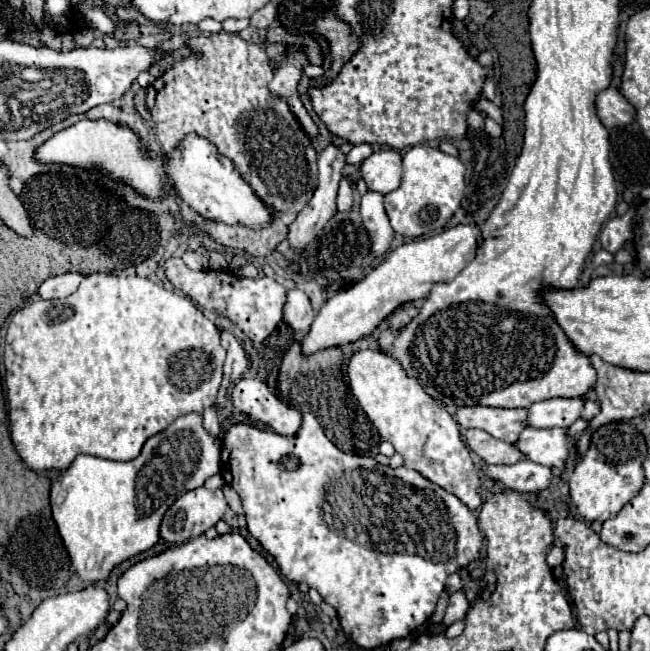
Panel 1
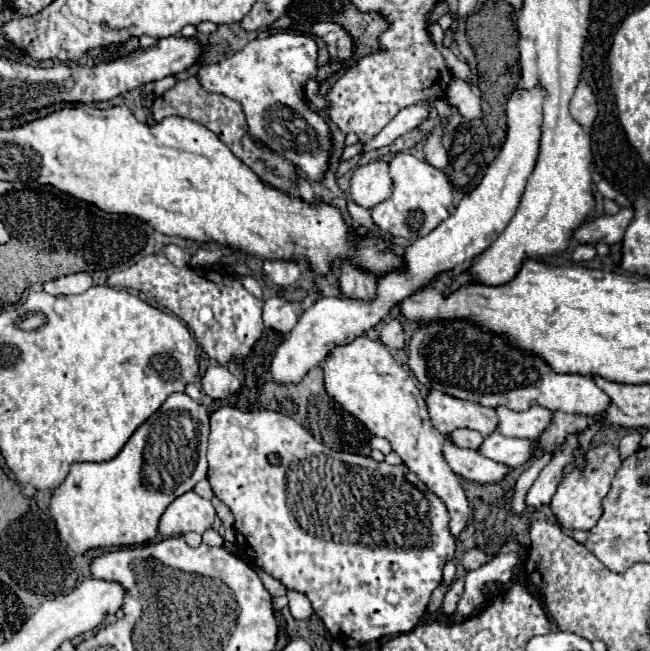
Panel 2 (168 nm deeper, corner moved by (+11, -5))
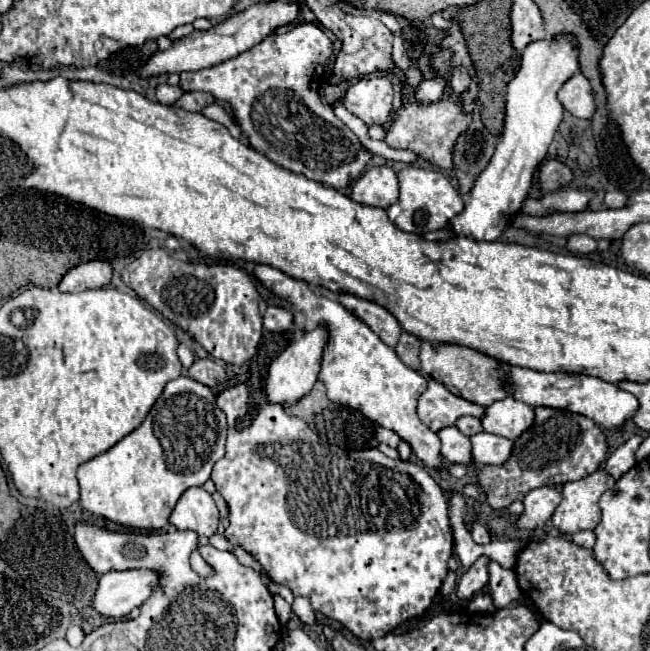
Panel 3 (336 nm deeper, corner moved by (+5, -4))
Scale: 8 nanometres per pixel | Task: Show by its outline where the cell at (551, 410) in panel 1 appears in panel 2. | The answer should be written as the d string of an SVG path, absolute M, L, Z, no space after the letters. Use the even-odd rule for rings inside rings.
M497 406L495 412L499 418L497 432L503 436L513 436L513 438L535 440L549 426L549 420L551 420L551 412L541 406L531 406L529 410L523 410L523 412Z

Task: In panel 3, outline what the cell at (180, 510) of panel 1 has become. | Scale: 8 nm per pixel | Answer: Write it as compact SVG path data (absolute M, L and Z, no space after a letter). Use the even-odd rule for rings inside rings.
M191 487L177 501L177 505L175 505L175 509L169 517L169 523L173 527L181 529L181 531L195 531L197 535L211 537L217 531L217 525L219 525L219 511L217 511L217 505L215 505L213 497L203 487Z

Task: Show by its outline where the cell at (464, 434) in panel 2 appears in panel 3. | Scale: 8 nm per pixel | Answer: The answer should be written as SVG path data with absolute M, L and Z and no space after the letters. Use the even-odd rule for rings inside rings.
M461 417L457 423L457 429L463 433L463 435L467 435L467 437L471 437L471 435L477 435L477 433L481 433L483 431L483 425L481 425L481 421L479 419L475 419L475 417Z

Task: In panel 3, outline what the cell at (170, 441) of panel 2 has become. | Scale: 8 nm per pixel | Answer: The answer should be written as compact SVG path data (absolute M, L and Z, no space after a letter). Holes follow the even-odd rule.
M187 375L169 381L163 395L157 399L145 421L133 433L129 433L109 451L93 457L77 469L77 479L81 485L81 511L119 523L123 527L145 531L165 529L179 497L189 487L203 485L209 479L213 465L225 455L225 437L227 421L221 409L215 405L215 393Z

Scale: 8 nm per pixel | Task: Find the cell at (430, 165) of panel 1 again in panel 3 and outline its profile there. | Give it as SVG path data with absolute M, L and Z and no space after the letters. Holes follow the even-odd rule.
M405 165L399 173L399 201L391 207L387 207L387 217L391 223L395 223L399 229L415 235L425 235L429 231L445 229L447 223L463 211L463 201L457 189L445 179L443 173L433 171L433 169L423 169L423 167L411 167Z

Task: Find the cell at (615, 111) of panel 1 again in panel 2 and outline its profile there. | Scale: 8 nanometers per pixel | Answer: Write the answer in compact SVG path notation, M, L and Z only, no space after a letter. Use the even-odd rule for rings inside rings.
M581 80L577 84L577 90L575 90L571 104L569 104L569 112L581 126L593 124L593 120L597 116L597 100L595 100L591 88L587 86L587 82Z

